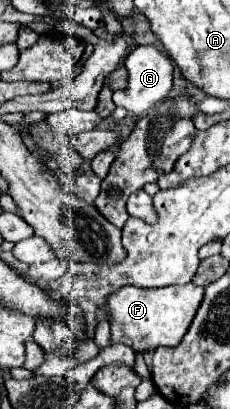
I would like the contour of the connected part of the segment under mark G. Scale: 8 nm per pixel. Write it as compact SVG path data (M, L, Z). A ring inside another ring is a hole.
M139 45L135 47L127 61L127 77L129 77L129 85L125 91L115 91L113 93L113 101L117 107L125 107L131 113L143 113L147 109L151 109L157 101L165 99L167 93L171 91L173 85L173 63L167 55L163 55L155 45Z

